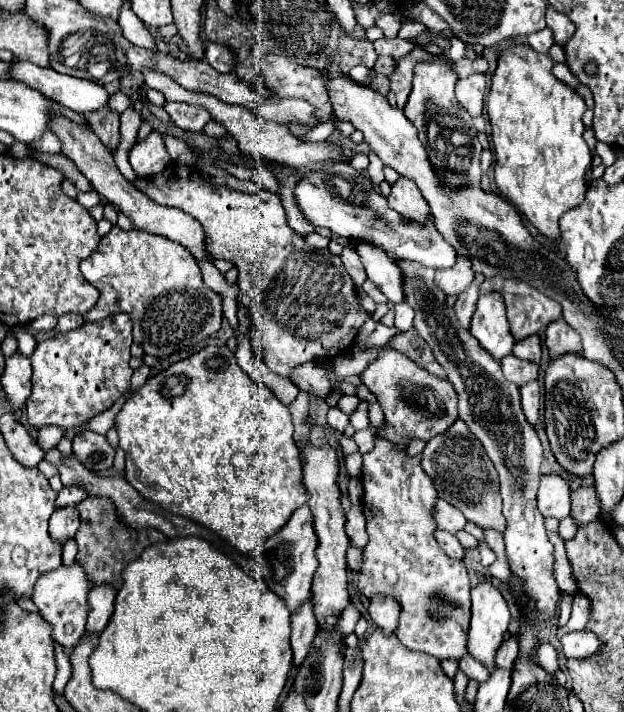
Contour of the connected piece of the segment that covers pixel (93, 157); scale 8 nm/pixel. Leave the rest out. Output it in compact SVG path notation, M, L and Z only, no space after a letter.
M58 117L58 121L54 121L54 135L62 141L62 153L80 169L80 173L92 183L94 191L100 193L100 197L108 199L116 209L120 209L126 217L132 219L136 229L154 233L154 235L162 235L162 237L170 237L172 241L184 245L194 259L206 259L212 261L212 257L206 251L206 243L204 243L204 229L202 225L190 217L188 213L174 209L174 207L162 207L158 203L154 203L152 199L148 199L144 193L140 193L130 181L126 181L126 177L118 171L112 153L102 145L102 141L90 131L90 129L82 129L82 125L74 125L74 121L66 121L64 117Z

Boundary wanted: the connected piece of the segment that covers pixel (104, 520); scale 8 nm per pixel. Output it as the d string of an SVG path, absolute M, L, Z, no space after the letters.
M88 497L82 503L78 503L76 509L80 513L80 529L76 533L76 561L86 569L86 573L90 573L90 581L94 581L94 585L108 583L114 589L118 589L122 585L122 569L130 561L138 559L146 547L164 541L164 535L156 529L136 531L118 523L114 503L106 497Z

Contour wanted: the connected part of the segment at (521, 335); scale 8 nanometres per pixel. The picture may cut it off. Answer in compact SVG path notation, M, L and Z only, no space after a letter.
M486 277L480 285L480 293L490 293L496 291L500 293L500 297L504 299L506 305L506 315L508 315L508 323L510 323L510 331L514 335L516 341L526 339L528 335L540 333L546 329L548 323L556 321L562 317L562 309L556 301L552 301L550 297L542 295L540 291L536 291L534 287L530 287L524 281L514 281L514 279L502 279L502 277Z

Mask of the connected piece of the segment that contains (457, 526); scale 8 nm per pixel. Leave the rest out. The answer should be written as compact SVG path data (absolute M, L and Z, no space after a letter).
M438 499L436 507L434 507L434 519L438 523L438 529L448 531L452 535L458 533L460 529L464 529L464 525L466 525L466 517L458 509L454 509L450 503L442 501L442 499Z

